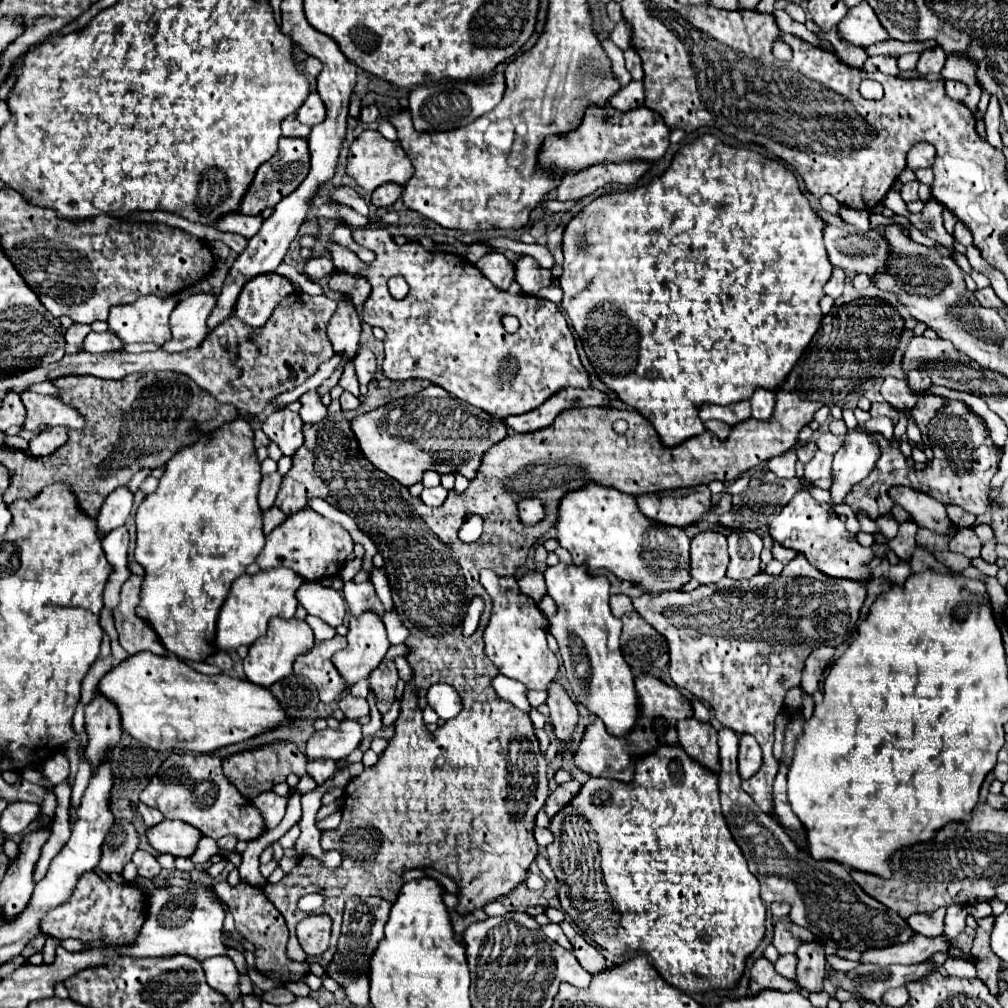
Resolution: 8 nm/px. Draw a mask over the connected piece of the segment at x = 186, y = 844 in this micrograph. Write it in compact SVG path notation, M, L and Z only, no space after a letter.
M166 819L148 829L148 839L152 847L160 853L168 853L174 857L192 857L198 841L202 839L202 831L196 831L196 827L178 819Z

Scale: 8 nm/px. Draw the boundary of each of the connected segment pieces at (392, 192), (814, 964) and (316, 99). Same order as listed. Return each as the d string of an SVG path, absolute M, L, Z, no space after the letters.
M386 183L384 187L380 187L380 189L376 189L372 193L372 205L374 207L390 207L390 205L394 205L398 201L400 193L402 193L402 187L400 185Z
M804 943L796 951L798 969L796 969L796 983L804 991L822 991L822 981L826 975L826 955L824 947L814 943Z
M310 93L308 99L304 101L304 105L298 109L298 121L308 127L314 127L314 125L322 123L324 119L326 119L326 107L324 107L320 95Z

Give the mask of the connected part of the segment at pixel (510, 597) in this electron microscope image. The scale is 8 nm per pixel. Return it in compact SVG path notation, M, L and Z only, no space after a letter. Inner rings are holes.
M482 569L480 583L492 597L492 617L484 631L488 659L502 675L524 683L528 689L546 689L558 673L558 659L546 645L548 619L532 599L520 595L514 577L500 577L490 569Z

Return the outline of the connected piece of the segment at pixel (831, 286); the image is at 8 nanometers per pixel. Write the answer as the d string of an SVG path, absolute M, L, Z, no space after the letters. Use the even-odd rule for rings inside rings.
M834 269L830 281L828 281L826 287L824 287L824 291L826 291L826 295L830 295L830 297L834 297L834 299L840 297L842 291L844 291L844 271Z

